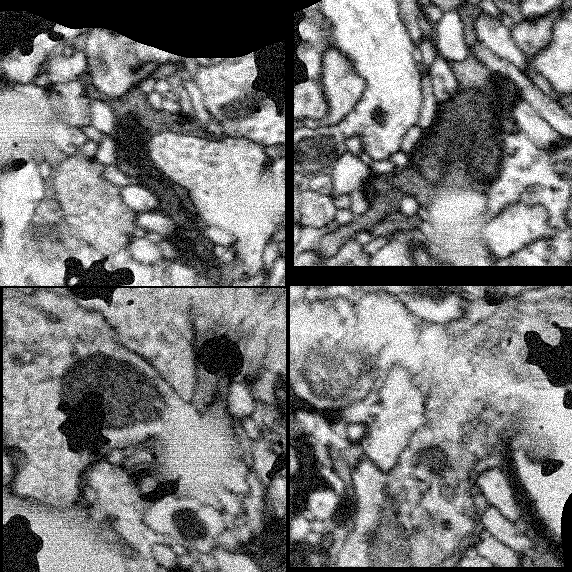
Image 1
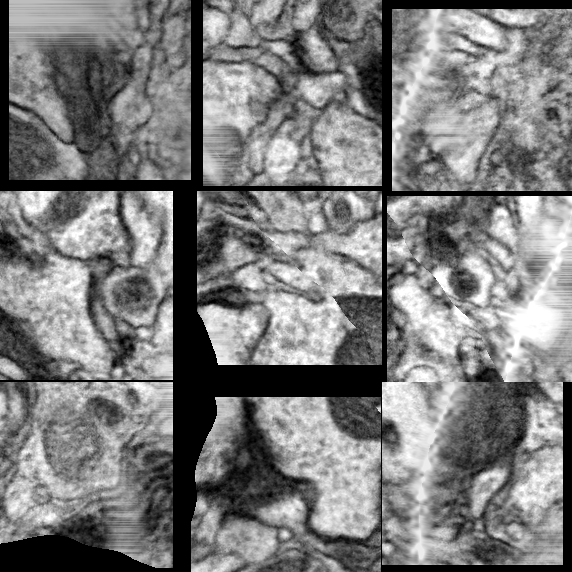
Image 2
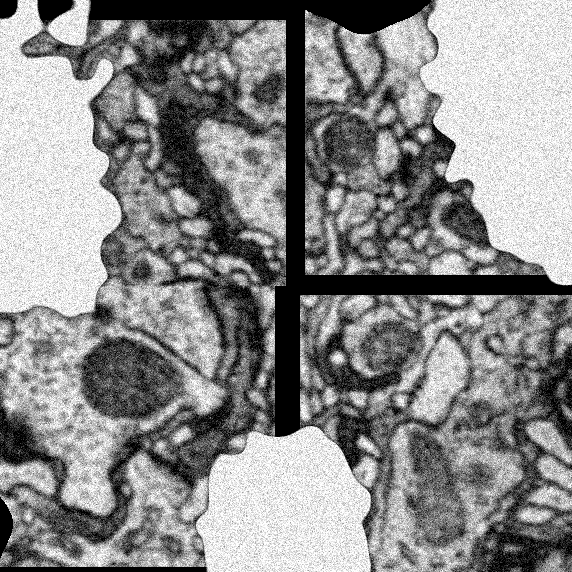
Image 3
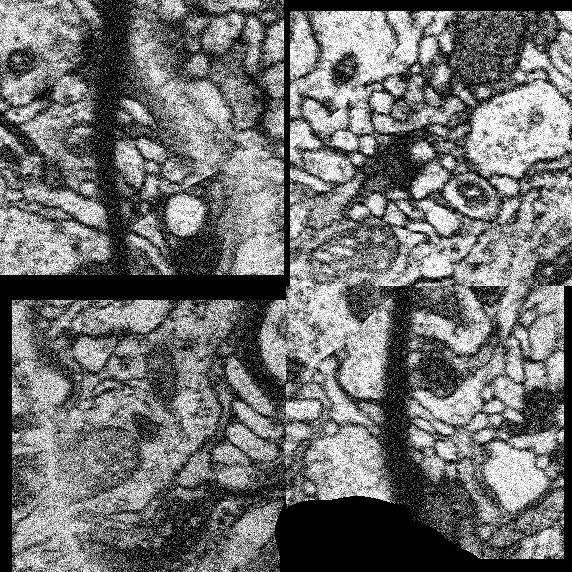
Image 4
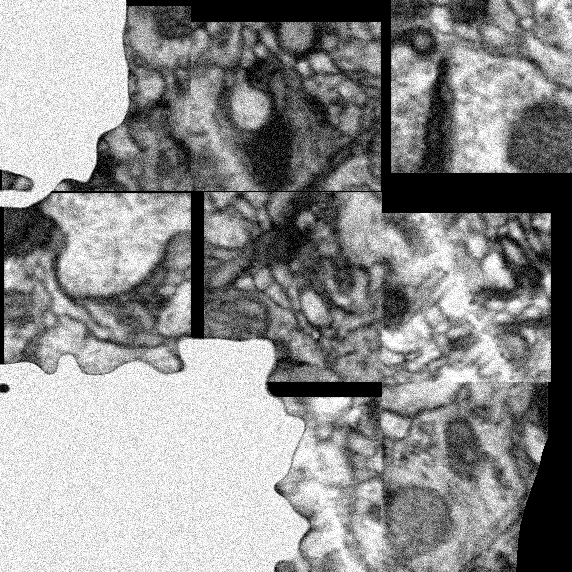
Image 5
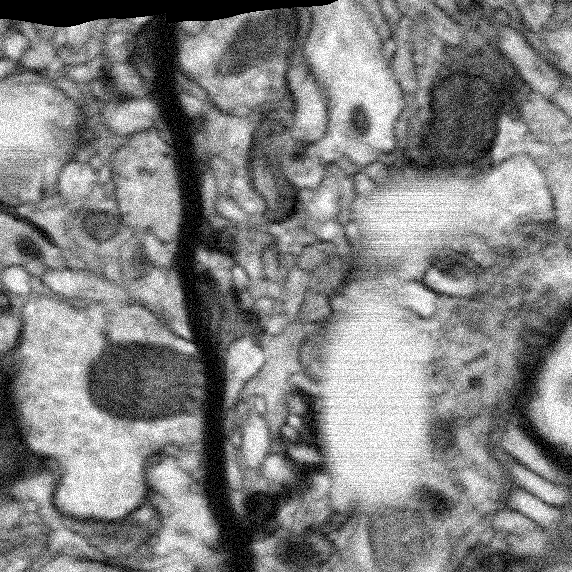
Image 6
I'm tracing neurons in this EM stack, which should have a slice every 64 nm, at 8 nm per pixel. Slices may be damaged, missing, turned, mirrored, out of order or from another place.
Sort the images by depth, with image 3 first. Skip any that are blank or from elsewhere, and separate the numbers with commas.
3, 1, 2, 6, 4, 5

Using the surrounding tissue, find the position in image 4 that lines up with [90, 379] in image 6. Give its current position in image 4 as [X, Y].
[348, 287]

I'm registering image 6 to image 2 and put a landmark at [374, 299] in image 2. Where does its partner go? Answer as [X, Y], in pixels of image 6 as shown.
[155, 344]

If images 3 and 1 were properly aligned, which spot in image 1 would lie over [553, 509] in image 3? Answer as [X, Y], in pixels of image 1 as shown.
[486, 560]

